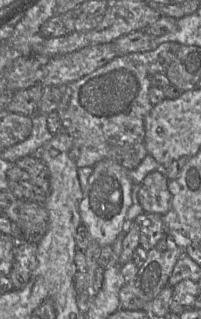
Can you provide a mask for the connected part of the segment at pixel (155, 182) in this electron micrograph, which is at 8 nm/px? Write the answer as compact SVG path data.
M162 169L154 170L142 180L138 190L138 201L143 212L163 216L171 206L169 180Z

